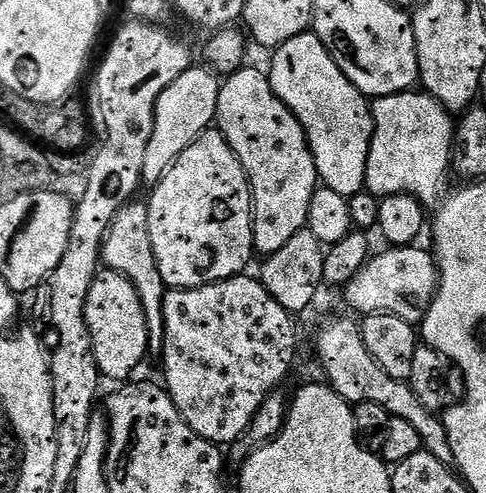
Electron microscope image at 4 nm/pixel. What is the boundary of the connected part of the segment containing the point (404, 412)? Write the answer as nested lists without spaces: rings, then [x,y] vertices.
[[[338,316],[324,321],[322,329],[318,332],[318,360],[326,371],[325,379],[329,387],[340,393],[350,405],[376,402],[376,406],[384,406],[384,410],[388,410],[391,416],[404,418],[404,422],[409,422],[416,429],[416,434],[420,434],[425,451],[440,458],[444,466],[455,467],[452,442],[448,442],[445,419],[437,412],[430,412],[428,406],[424,406],[424,402],[416,398],[407,381],[392,378],[392,374],[380,370],[380,362],[376,362],[376,358],[368,354],[368,346],[364,346],[362,329],[357,323],[341,320]]]

